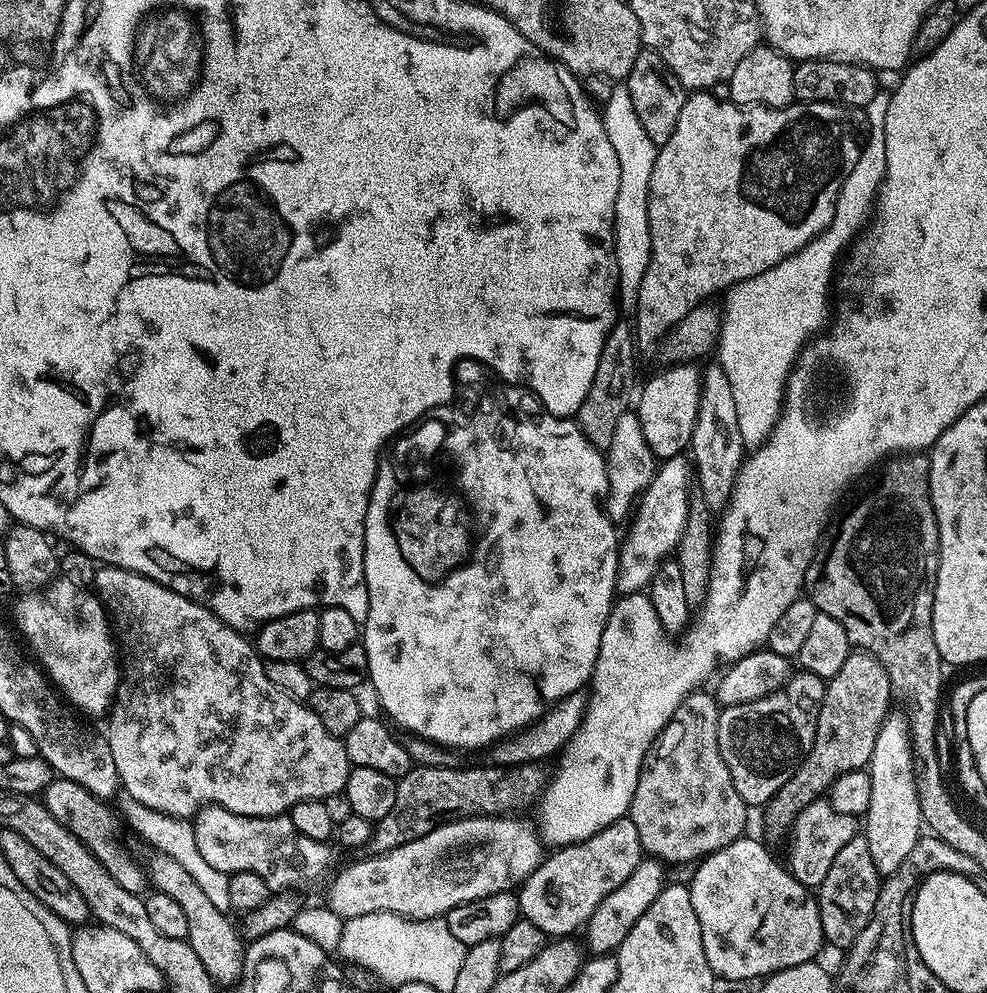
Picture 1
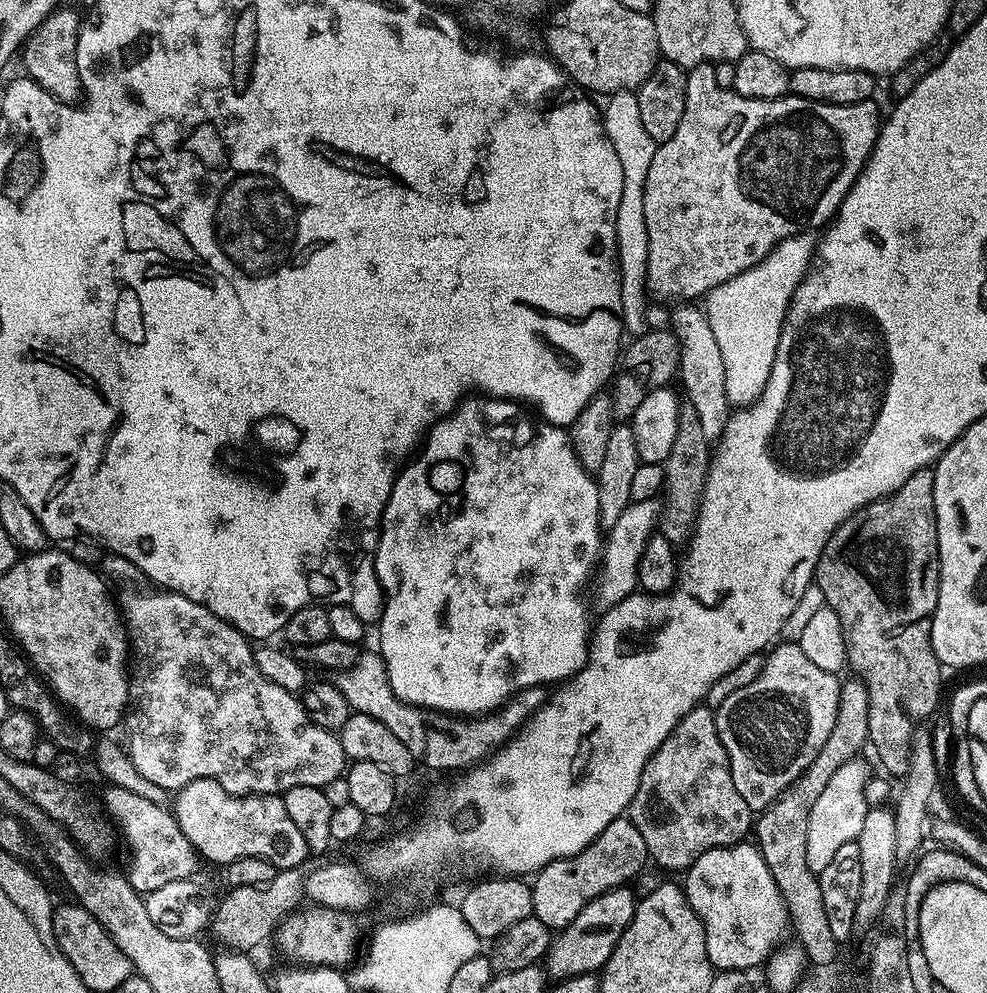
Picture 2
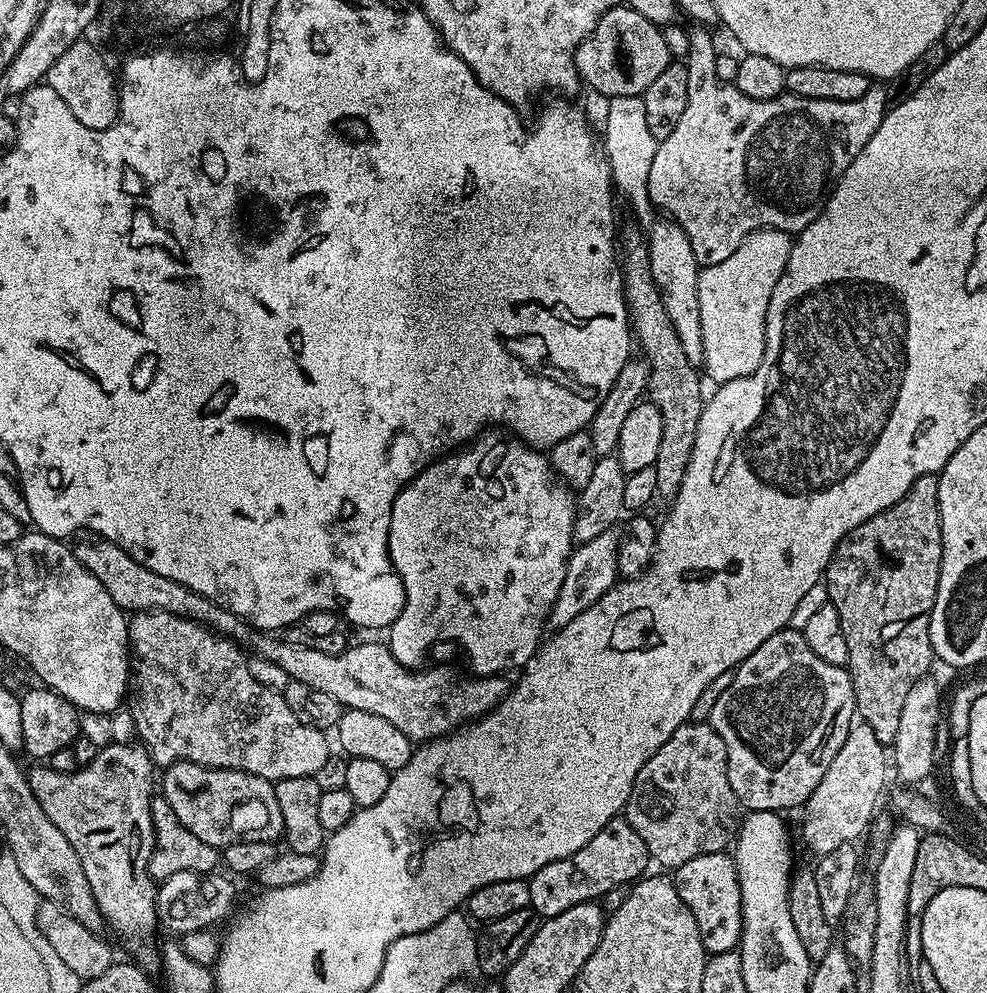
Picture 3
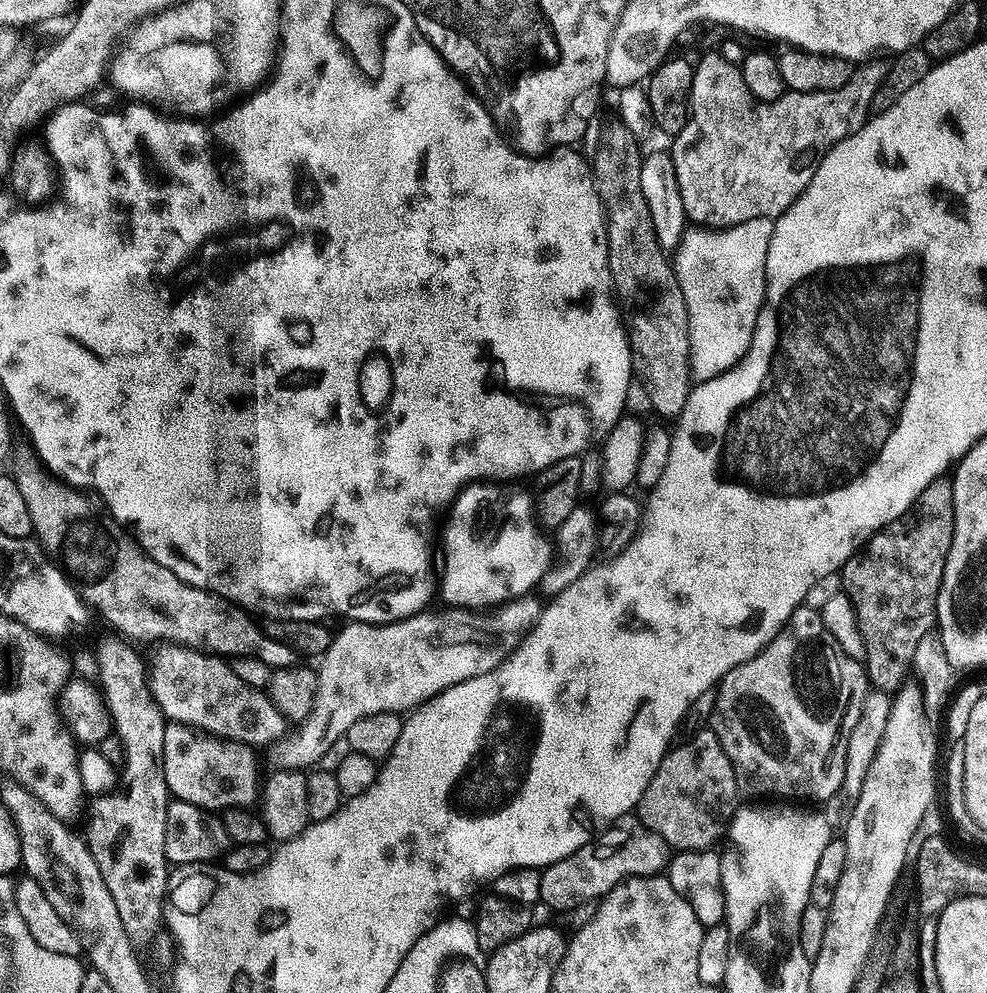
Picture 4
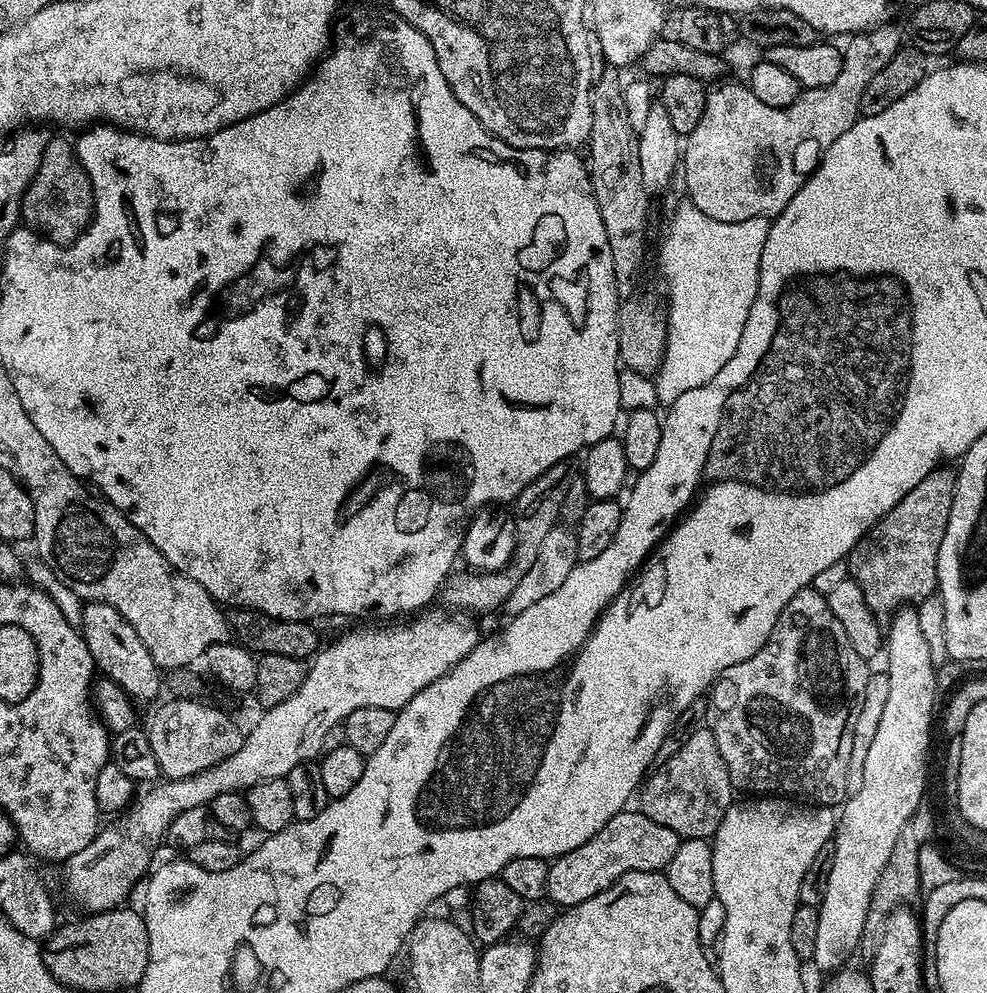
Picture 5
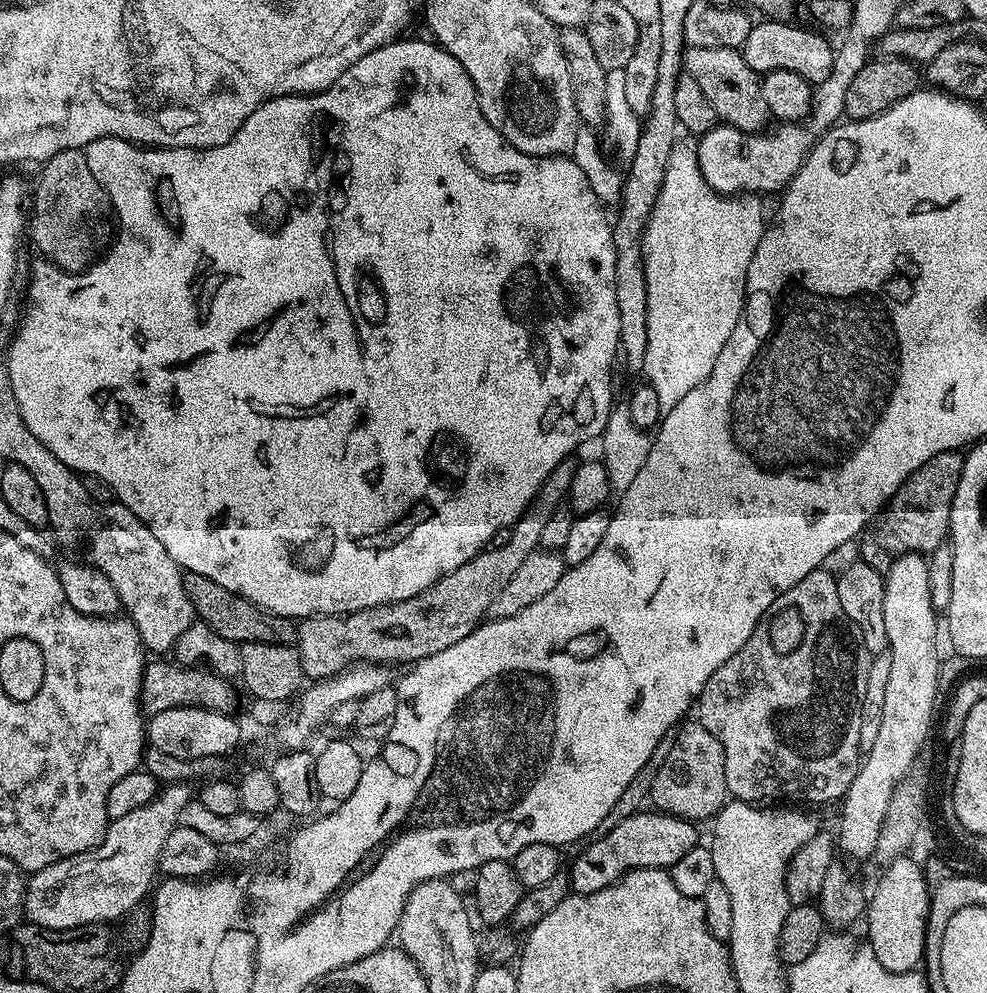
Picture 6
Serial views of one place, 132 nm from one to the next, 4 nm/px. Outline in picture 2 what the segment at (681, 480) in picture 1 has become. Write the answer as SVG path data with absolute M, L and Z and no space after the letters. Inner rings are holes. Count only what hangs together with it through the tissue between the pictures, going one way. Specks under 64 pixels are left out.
M659 499L631 503L626 510L622 510L622 514L618 514L618 522L607 529L602 544L602 561L598 566L601 609L612 608L637 591L638 564L642 562L642 552L646 550L648 539L657 531L661 513L662 504Z

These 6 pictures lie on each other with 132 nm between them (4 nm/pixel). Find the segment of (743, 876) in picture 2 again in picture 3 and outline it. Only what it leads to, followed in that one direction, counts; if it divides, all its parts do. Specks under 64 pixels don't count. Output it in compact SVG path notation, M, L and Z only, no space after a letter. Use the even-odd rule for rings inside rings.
M727 851L690 858L690 862L675 869L674 883L678 898L686 902L690 914L694 914L694 922L698 922L705 953L733 951L742 934L742 890L738 886L735 859Z

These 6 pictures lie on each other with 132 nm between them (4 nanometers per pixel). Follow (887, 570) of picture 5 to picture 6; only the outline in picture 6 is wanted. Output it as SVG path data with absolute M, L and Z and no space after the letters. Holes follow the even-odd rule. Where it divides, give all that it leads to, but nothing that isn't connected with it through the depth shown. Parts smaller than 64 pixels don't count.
M959 451L934 454L930 462L926 462L918 470L914 470L906 478L906 482L888 499L878 515L868 523L858 537L860 559L879 570L887 570L898 558L911 552L931 554L949 539L950 510L954 502L954 494L958 490L958 478L962 478L964 456Z

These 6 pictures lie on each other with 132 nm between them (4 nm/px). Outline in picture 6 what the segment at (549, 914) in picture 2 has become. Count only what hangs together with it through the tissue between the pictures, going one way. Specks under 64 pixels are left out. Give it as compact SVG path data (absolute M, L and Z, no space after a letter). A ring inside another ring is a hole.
M659 810L636 811L618 823L609 833L597 835L583 845L585 848L577 854L576 861L572 864L572 872L567 873L571 891L578 896L594 894L606 886L615 884L627 872L639 868L670 870L674 862L678 862L678 858L698 847L696 828L697 825L693 821L683 820L681 816L669 816L668 813Z

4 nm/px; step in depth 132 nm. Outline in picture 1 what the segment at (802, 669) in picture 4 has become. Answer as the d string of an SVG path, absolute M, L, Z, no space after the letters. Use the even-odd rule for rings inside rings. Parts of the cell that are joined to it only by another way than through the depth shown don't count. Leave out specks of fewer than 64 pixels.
M800 670L779 692L772 692L761 700L730 706L721 711L718 718L718 746L726 766L730 770L730 778L745 804L749 806L767 805L774 793L793 776L796 767L804 761L814 742L816 719L825 687L825 681L821 677Z

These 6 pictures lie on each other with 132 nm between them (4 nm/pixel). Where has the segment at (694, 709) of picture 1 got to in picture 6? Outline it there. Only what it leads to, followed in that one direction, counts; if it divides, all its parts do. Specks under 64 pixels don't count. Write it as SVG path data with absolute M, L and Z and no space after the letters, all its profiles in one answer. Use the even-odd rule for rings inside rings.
M699 722L688 723L681 723L675 729L674 746L655 775L650 804L653 809L669 816L681 816L683 820L711 821L730 800L722 742L718 742L718 738Z

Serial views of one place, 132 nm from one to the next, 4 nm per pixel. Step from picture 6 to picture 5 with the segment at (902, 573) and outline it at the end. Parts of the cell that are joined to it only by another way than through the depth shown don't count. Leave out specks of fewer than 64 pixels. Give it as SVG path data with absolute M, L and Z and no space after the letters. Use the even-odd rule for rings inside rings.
M901 610L891 617L892 625L886 628L886 656L888 652L888 681L890 682L890 695L886 698L886 707L882 710L882 718L878 722L878 730L874 733L874 743L870 745L870 754L866 754L866 767L862 769L862 786L854 793L851 793L843 801L844 809L839 809L836 830L834 833L834 862L830 866L830 882L826 882L826 894L822 898L818 909L818 938L814 945L814 954L811 963L817 964L824 971L824 974L831 974L849 963L848 955L860 944L860 935L864 932L864 927L870 923L868 911L870 910L871 895L874 892L875 882L878 880L882 868L890 857L890 852L894 848L898 836L909 827L908 819L916 812L916 807L920 804L920 799L924 796L924 763L927 762L928 743L932 740L932 711L936 708L936 672L938 666L930 658L930 648L926 646L926 640L922 635L922 629L918 627L918 614L915 610Z

